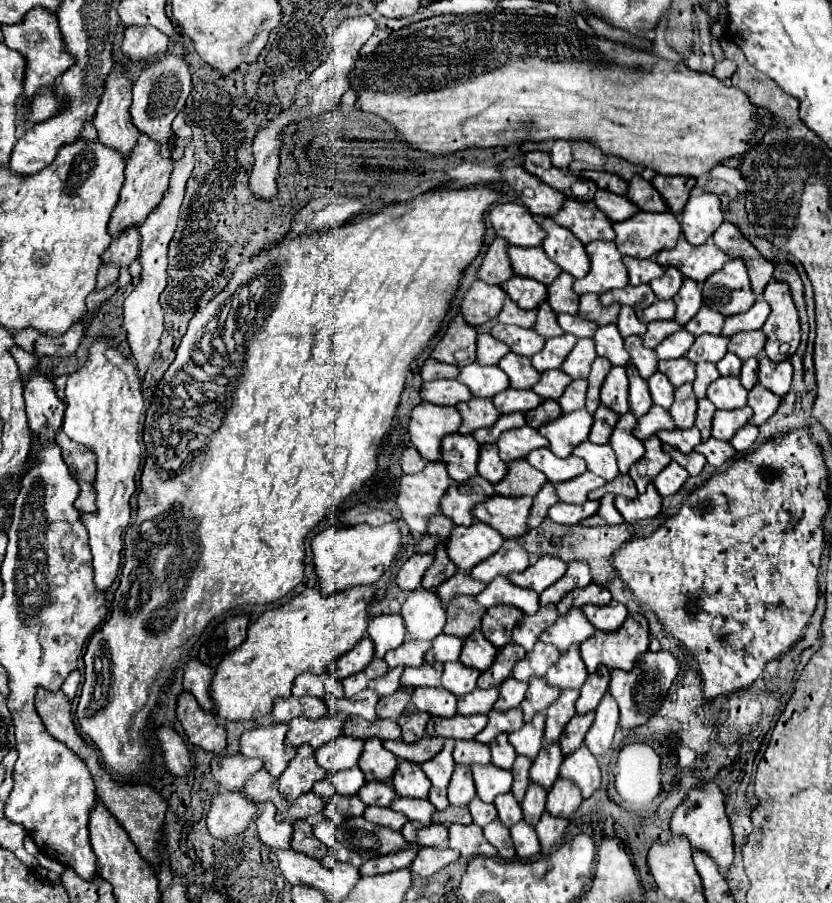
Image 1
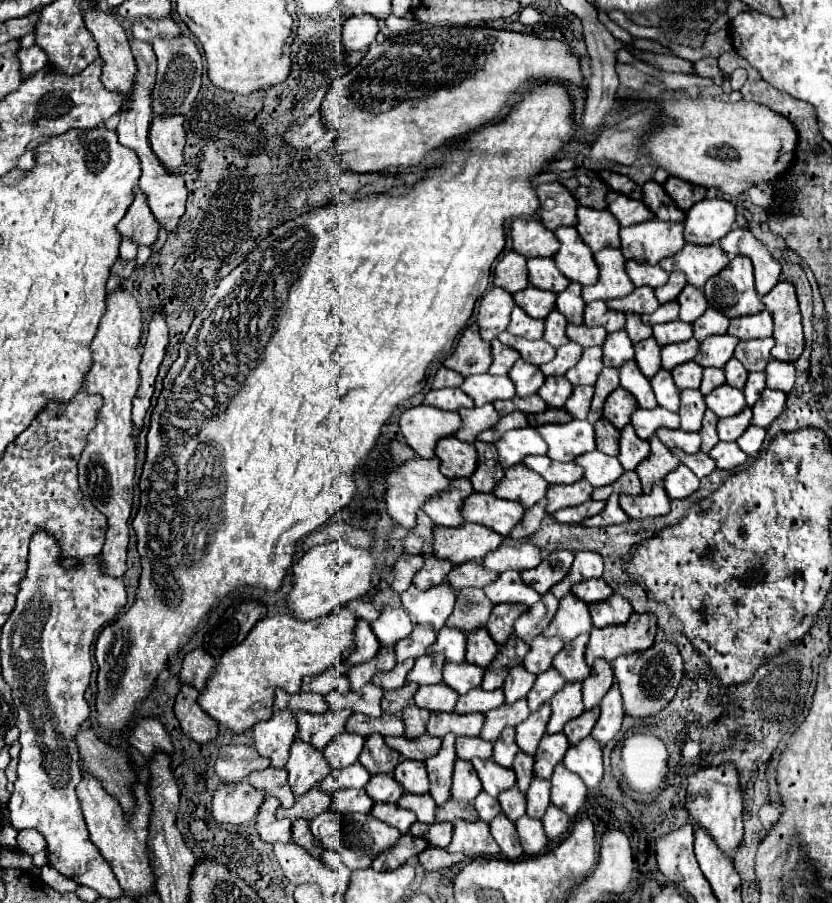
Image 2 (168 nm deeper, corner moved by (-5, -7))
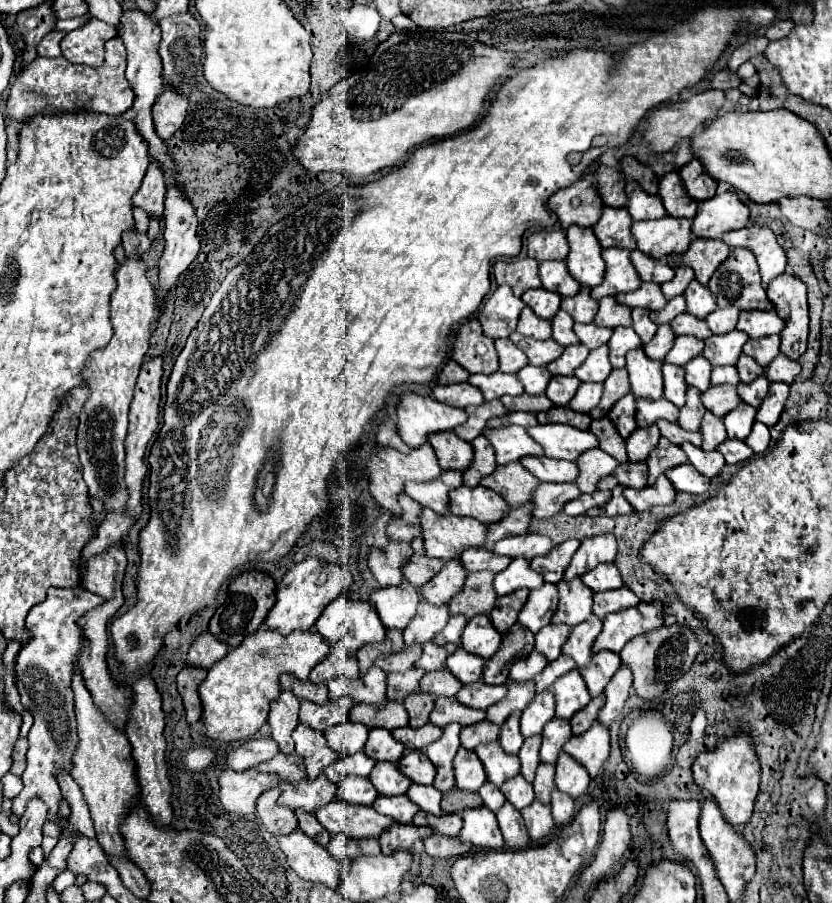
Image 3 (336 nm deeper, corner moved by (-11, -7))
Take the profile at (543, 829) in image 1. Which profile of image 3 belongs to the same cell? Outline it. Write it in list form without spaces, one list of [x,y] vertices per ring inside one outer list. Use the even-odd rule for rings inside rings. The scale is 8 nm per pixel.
[[[553,790],[551,794],[551,806],[553,806],[553,820],[557,826],[563,826],[571,820],[573,812],[575,812],[575,802],[569,794],[563,794],[561,790]]]

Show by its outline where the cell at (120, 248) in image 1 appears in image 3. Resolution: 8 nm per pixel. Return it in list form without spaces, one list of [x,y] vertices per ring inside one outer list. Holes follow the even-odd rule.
[[[149,158],[149,168],[143,178],[141,188],[133,196],[133,204],[145,208],[147,212],[153,212],[157,218],[163,214],[163,204],[165,204],[165,194],[167,194],[167,184],[165,184],[165,174],[161,166],[155,162],[155,158]]]

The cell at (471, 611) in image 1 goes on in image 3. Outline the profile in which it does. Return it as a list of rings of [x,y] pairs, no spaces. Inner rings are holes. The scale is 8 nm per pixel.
[[[479,572],[479,574],[467,574],[467,580],[463,584],[463,590],[457,594],[455,600],[449,602],[449,612],[463,614],[465,618],[473,618],[477,614],[489,614],[495,604],[495,588],[493,588],[495,574]]]

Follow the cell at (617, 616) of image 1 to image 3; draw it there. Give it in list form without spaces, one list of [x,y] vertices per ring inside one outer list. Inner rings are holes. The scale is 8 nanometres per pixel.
[[[621,586],[619,590],[605,590],[599,594],[593,594],[593,614],[603,618],[609,612],[619,612],[619,610],[627,610],[639,604],[639,598],[627,588]]]

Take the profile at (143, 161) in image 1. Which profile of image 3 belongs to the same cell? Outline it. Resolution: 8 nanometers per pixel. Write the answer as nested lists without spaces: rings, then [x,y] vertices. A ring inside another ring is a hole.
[[[163,86],[163,92],[153,104],[153,124],[159,138],[167,140],[173,136],[175,130],[181,128],[187,114],[187,98],[179,94],[177,90],[171,90],[171,86]]]

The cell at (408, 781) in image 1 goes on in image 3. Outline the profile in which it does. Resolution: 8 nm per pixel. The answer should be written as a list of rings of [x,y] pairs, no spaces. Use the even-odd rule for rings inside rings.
[[[407,750],[405,756],[397,762],[397,768],[415,784],[433,784],[435,766],[423,750]]]

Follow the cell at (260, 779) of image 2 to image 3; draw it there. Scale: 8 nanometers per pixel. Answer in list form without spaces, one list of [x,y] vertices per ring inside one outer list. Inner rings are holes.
[[[277,754],[275,758],[263,762],[257,766],[261,772],[273,772],[277,774],[281,780],[287,780],[291,784],[297,784],[299,780],[303,780],[305,774],[305,766],[303,766],[303,758],[299,758],[299,754]]]

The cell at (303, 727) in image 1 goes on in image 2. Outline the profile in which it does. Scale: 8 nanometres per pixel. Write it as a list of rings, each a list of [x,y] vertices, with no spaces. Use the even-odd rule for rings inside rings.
[[[329,710],[327,714],[309,714],[309,712],[297,712],[297,738],[315,746],[317,750],[323,750],[337,734],[345,730],[345,724],[353,712],[341,710],[333,712]]]

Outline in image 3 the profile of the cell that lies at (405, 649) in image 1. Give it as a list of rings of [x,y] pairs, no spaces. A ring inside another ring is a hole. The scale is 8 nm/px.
[[[419,602],[419,610],[415,612],[415,618],[407,624],[407,630],[403,630],[405,634],[405,642],[429,642],[433,640],[433,636],[445,628],[449,620],[449,610],[447,606],[427,606],[427,602]]]

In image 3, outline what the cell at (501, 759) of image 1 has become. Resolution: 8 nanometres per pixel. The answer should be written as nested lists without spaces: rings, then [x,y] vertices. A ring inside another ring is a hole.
[[[511,714],[511,718],[507,718],[507,722],[501,726],[501,732],[499,732],[499,744],[509,754],[517,754],[523,744],[523,736],[519,730],[519,718],[521,714]]]

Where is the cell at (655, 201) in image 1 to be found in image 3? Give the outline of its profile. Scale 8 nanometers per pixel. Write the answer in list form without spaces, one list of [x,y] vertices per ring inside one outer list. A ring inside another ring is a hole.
[[[669,172],[659,182],[659,196],[669,216],[675,218],[693,218],[697,212],[697,202],[691,200],[687,190],[683,190],[683,182],[677,172]]]

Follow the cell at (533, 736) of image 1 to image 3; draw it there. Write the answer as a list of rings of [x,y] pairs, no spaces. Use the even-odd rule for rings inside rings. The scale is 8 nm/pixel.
[[[545,690],[543,694],[535,694],[531,706],[523,710],[521,716],[521,734],[525,738],[541,734],[543,726],[555,716],[555,698],[551,690]]]

